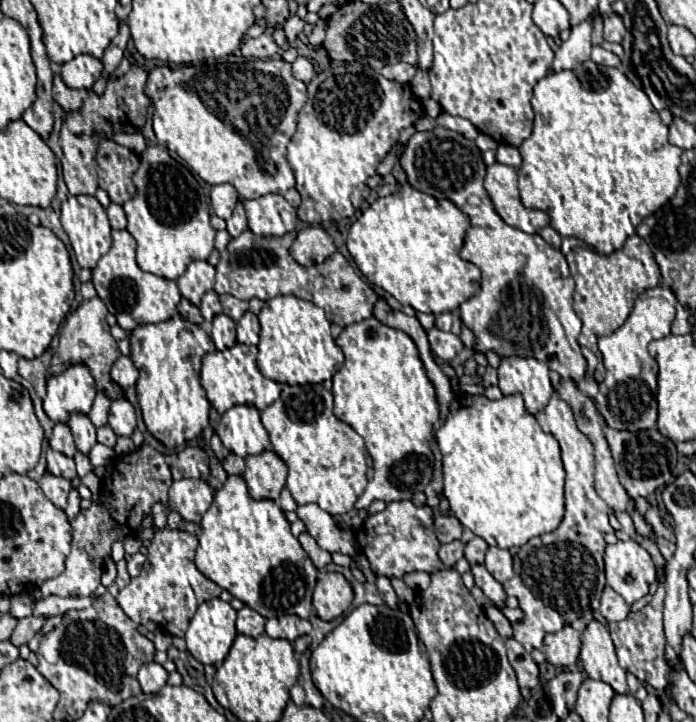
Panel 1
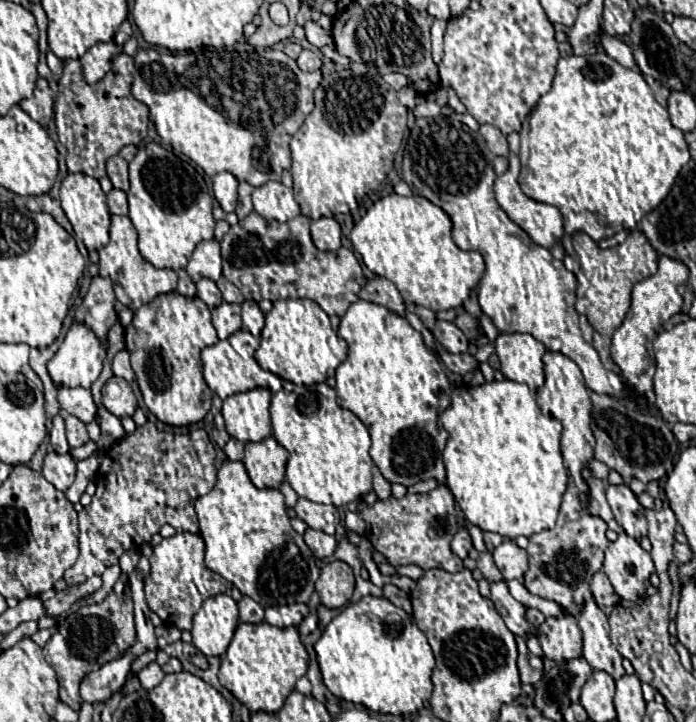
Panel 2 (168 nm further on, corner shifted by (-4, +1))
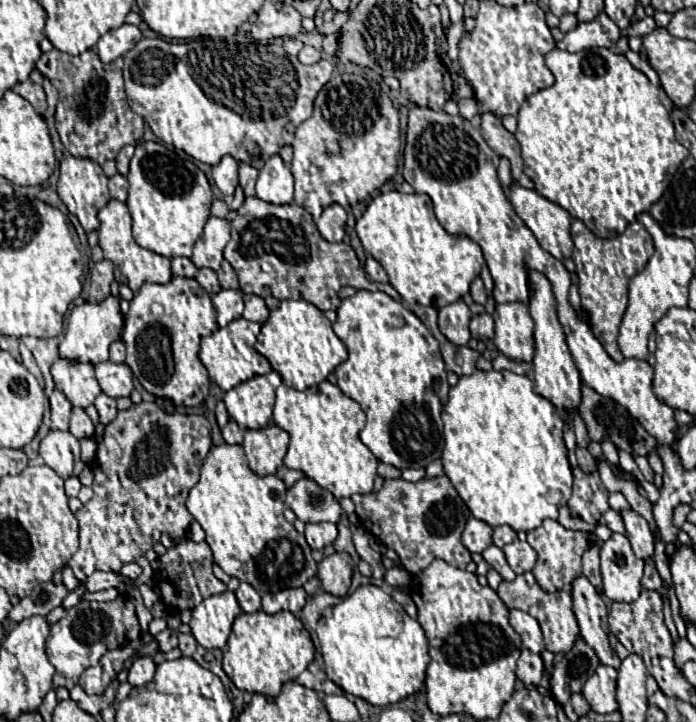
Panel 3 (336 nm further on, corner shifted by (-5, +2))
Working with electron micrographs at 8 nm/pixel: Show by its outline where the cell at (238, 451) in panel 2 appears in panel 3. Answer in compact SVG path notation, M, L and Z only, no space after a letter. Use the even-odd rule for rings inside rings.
M230 418L228 420L228 424L222 428L222 436L224 436L224 440L228 442L228 444L242 444L242 434L244 434L244 430Z

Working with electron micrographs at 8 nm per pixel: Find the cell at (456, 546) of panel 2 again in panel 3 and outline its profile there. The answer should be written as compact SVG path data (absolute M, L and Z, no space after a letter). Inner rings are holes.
M470 518L466 522L462 542L470 552L484 552L488 546L492 546L492 526L484 524L482 520Z

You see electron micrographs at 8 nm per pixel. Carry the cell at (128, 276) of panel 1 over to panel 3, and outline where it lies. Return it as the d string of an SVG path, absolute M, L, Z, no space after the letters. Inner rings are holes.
M110 200L100 212L100 248L104 250L104 258L112 260L116 266L116 280L120 284L128 284L134 292L144 284L144 282L156 282L156 284L166 284L172 278L170 270L170 260L166 256L160 256L156 252L150 252L142 246L138 246L132 238L132 226L130 226L130 212L126 202L120 200Z

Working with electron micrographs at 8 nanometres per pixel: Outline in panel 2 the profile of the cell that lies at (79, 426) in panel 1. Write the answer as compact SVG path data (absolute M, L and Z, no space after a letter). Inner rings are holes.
M59 389L57 399L59 399L61 409L71 413L85 425L89 425L97 415L97 407L93 403L89 389Z

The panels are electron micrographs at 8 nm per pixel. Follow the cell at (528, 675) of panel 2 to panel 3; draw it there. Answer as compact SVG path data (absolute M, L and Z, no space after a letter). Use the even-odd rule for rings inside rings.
M526 648L522 650L520 658L518 658L518 668L516 668L516 676L526 684L526 686L538 686L538 682L542 680L544 674L544 664L542 658L538 654L528 652Z

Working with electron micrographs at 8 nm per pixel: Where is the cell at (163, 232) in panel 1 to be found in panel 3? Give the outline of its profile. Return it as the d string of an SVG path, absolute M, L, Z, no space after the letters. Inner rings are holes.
M138 142L128 172L128 208L134 240L166 258L192 256L204 220L210 216L212 188L206 174L188 158L180 158L158 142Z

